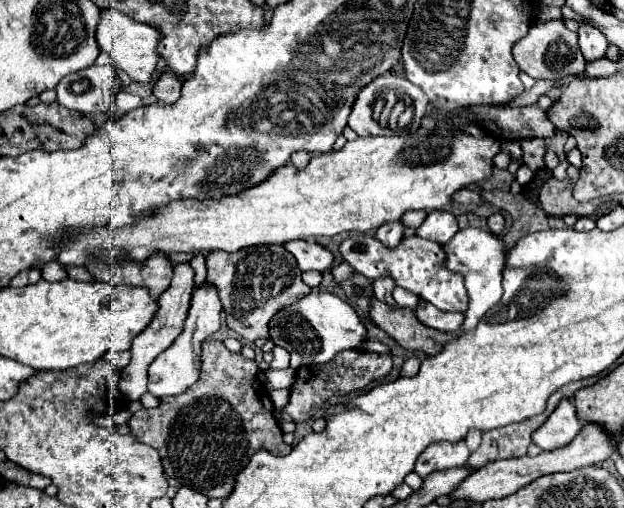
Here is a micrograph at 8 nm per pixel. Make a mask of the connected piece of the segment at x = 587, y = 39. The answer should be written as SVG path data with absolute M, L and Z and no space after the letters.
M580 25L578 29L578 41L580 41L580 51L582 55L586 57L586 61L596 61L596 59L602 59L606 57L606 51L608 51L608 41L606 37L592 25Z

